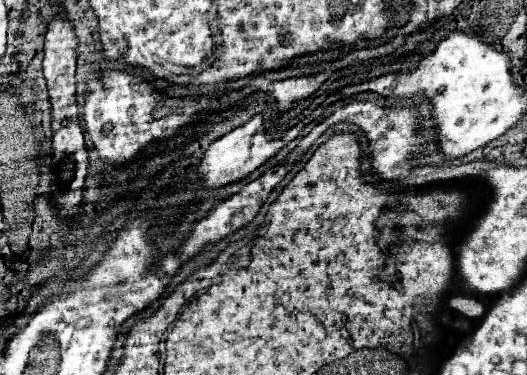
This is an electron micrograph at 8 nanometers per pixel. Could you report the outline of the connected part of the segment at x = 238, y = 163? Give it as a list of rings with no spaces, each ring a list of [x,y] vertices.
[[[262,113],[254,115],[250,121],[246,121],[246,123],[240,125],[240,127],[236,127],[236,129],[230,131],[228,135],[216,139],[216,141],[208,147],[208,151],[204,153],[202,163],[200,163],[200,167],[198,167],[198,173],[200,173],[200,177],[204,179],[204,185],[210,187],[210,189],[218,189],[218,187],[222,187],[222,185],[226,185],[226,183],[244,179],[244,177],[250,175],[256,167],[260,167],[262,163],[266,163],[278,149],[282,149],[292,137],[296,137],[296,135],[300,133],[300,129],[304,127],[304,123],[306,123],[306,119],[300,121],[298,125],[294,125],[294,127],[286,129],[280,139],[272,139],[270,133],[264,129],[264,117],[262,117]]]

